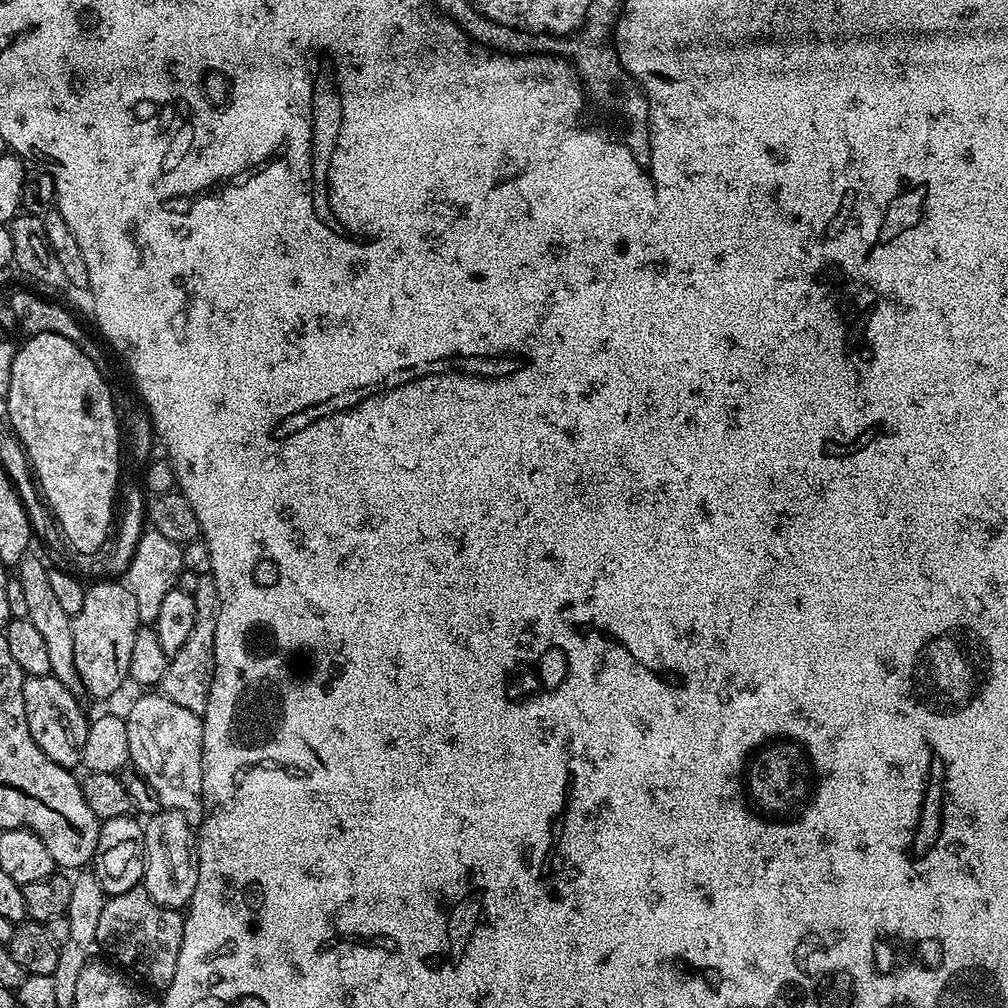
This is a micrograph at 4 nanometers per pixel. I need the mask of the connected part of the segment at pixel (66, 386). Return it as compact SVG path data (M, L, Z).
M37 332L35 334L29 335L28 340L23 345L22 343L17 347L14 358L12 359L12 365L10 366L10 386L8 387L8 394L6 397L6 403L8 403L8 417L6 417L7 423L10 425L13 432L16 433L18 439L20 439L20 445L24 447L24 453L28 456L28 462L32 466L33 473L36 478L37 485L42 493L43 499L46 501L49 508L52 510L52 515L56 517L56 523L58 525L59 531L62 533L64 531L64 536L73 544L76 548L98 548L98 550L103 549L105 545L109 543L110 540L110 530L108 534L108 527L113 527L114 518L112 522L112 507L115 506L116 500L118 504L118 488L116 492L116 483L120 480L120 434L122 434L122 427L120 425L118 415L115 412L115 402L113 400L113 389L108 386L107 382L104 381L104 376L100 373L101 365L97 361L91 360L91 358L86 355L83 348L79 344L70 342L70 338L66 338L62 332Z

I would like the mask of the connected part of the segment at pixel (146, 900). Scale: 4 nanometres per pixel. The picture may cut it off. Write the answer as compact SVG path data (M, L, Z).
M141 886L126 890L126 894L105 899L102 915L98 917L96 944L113 965L133 977L141 976L149 980L157 990L163 990L170 986L170 982L174 982L183 933L184 916L175 908L158 906L158 902L154 902L154 898L150 898L147 890Z

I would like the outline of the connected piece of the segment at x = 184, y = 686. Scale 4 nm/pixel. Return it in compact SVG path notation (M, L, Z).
M201 575L198 590L194 590L192 597L196 607L194 630L190 633L190 638L186 638L182 650L170 657L168 669L158 688L163 696L170 698L170 702L178 702L178 706L186 706L186 710L203 714L210 698L210 682L214 678L214 630L216 615L220 613L218 586L214 586L212 575Z

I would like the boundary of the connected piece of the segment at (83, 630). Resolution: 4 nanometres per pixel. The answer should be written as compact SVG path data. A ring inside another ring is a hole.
M100 578L97 584L84 589L82 610L72 617L74 634L74 666L78 670L81 689L96 700L112 696L128 680L130 653L134 646L134 634L142 626L138 618L138 606L127 583L116 578Z

